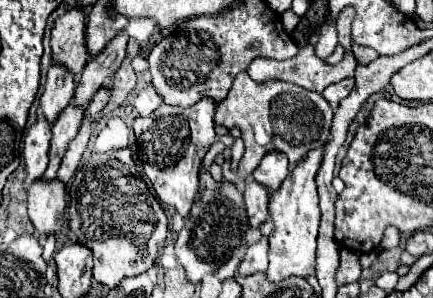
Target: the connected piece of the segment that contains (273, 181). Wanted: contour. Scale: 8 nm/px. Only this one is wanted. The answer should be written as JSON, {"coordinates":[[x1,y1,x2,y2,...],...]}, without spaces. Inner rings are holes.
{"coordinates":[[271,152,263,158,263,162,257,166,257,170,253,172,253,178,265,186,267,190,275,192,279,190,281,182,287,178,289,170,287,170,287,156,283,152]]}

